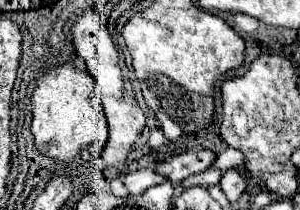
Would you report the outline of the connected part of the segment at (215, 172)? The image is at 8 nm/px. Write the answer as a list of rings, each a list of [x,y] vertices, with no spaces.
[[[209,167],[207,171],[203,173],[197,173],[197,175],[191,175],[183,181],[183,187],[193,187],[193,185],[217,185],[217,181],[223,177],[223,169],[217,169],[217,167]]]

